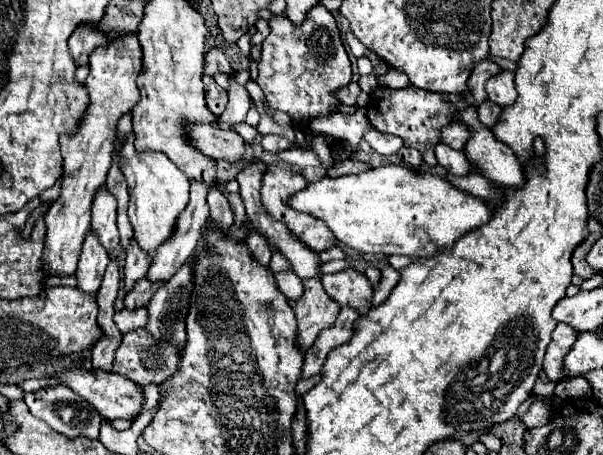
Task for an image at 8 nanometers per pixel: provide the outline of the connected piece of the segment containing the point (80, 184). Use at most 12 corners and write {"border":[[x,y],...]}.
{"border":[[142,48],[90,54],[88,108],[60,136],[64,182],[44,216],[48,276],[76,272],[118,118],[138,102]]}

